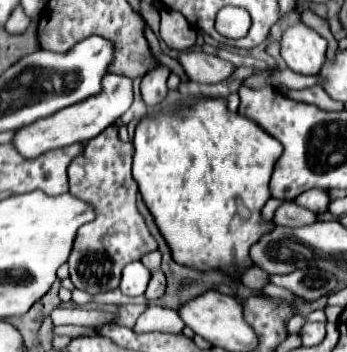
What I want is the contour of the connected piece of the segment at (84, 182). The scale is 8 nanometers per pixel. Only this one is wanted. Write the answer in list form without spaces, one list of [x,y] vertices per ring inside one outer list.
[[[112,124],[102,134],[88,140],[82,154],[78,154],[68,166],[70,194],[90,204],[96,212],[94,222],[84,224],[78,230],[68,258],[72,284],[88,294],[100,294],[118,288],[122,268],[128,262],[140,260],[142,254],[158,248],[142,214],[136,208],[138,184],[130,172],[132,152],[132,144],[124,144],[118,138],[118,126]]]

